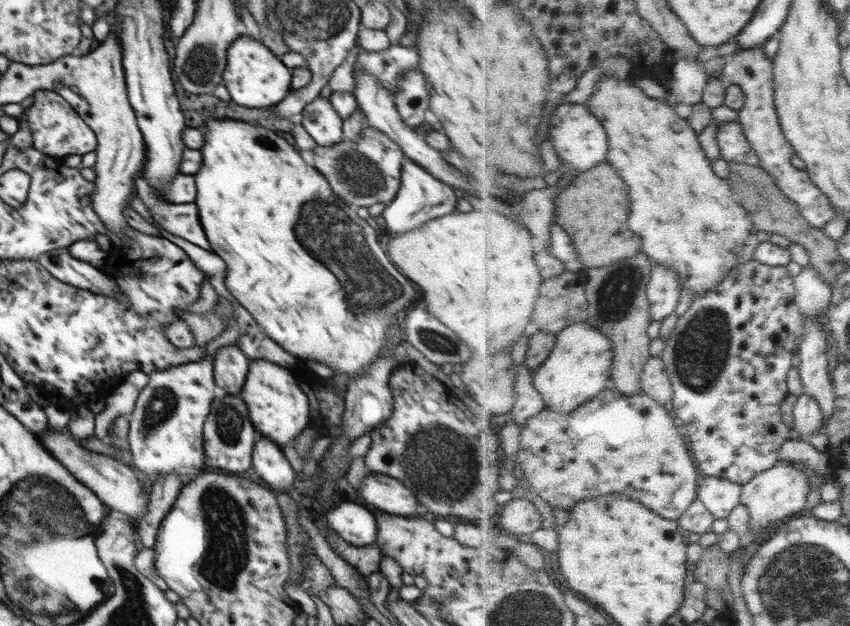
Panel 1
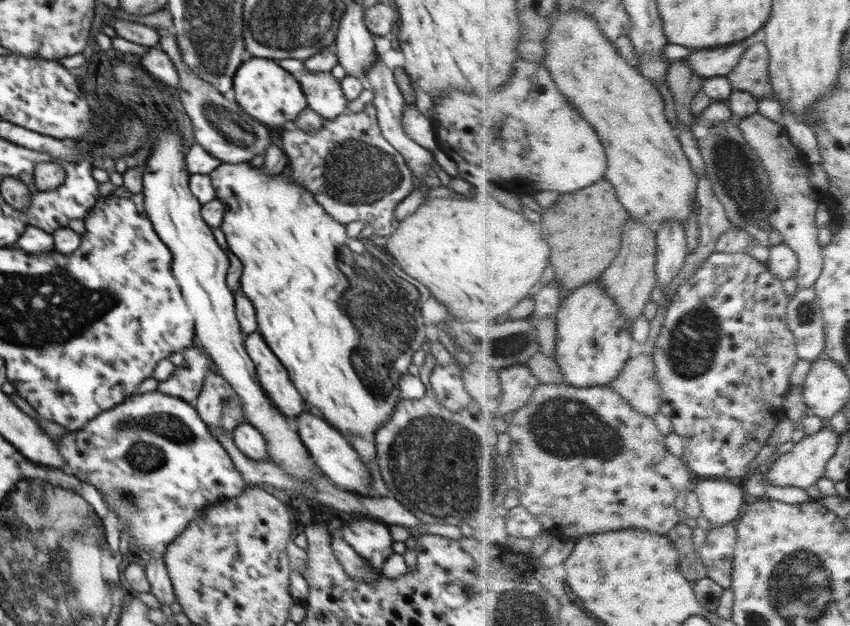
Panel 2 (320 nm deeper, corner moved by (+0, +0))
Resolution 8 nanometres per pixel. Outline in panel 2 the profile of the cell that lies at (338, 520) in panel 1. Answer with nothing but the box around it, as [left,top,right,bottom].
[339,517,394,572]

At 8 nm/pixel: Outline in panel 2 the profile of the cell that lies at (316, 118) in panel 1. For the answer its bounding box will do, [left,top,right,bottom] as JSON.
[299,71,348,120]

